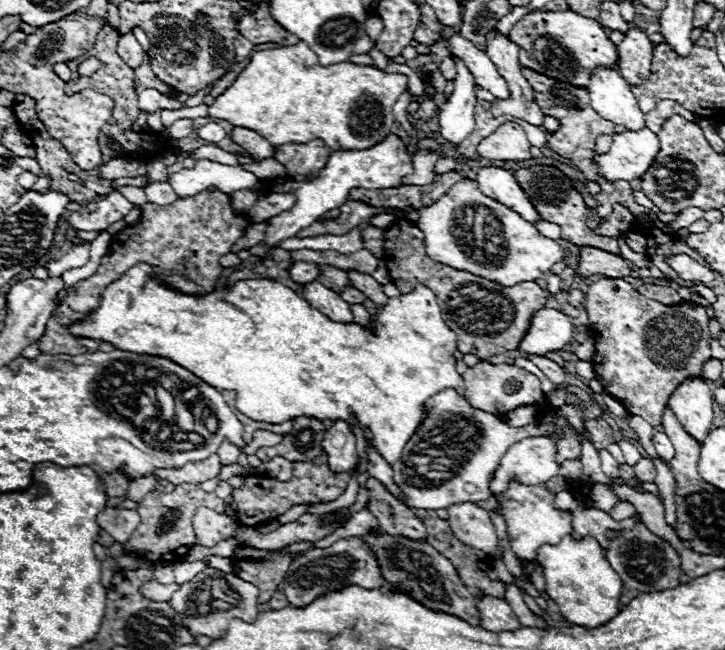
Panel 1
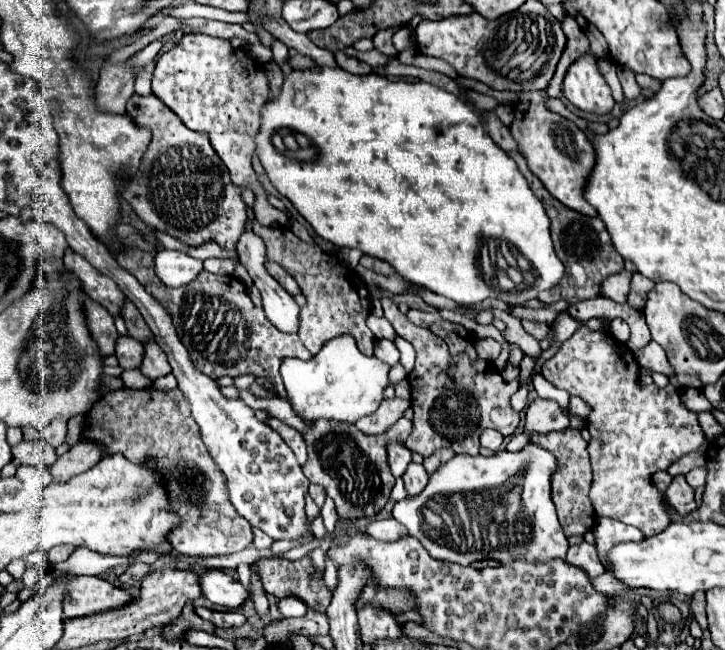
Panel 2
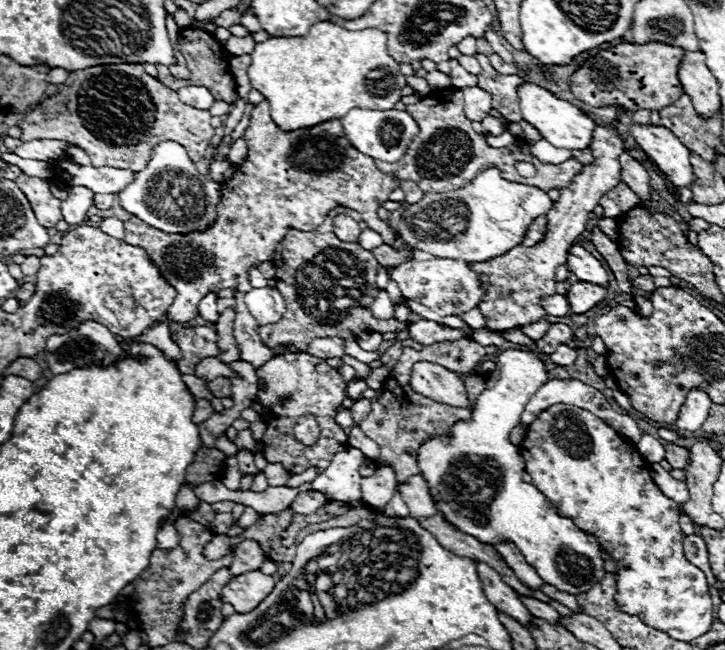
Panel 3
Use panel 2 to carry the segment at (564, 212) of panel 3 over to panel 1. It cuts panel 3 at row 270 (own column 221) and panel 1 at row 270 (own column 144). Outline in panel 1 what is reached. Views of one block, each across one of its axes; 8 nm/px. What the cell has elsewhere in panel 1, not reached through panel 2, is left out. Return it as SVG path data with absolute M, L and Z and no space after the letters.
M398 218L384 234L384 262L394 286L408 294L418 284L424 284L436 294L436 300L444 312L448 328L458 336L458 350L462 354L474 354L486 360L508 350L516 350L522 342L532 314L546 304L546 292L536 282L520 282L514 286L500 286L492 280L474 276L464 270L450 268L434 262L424 250L424 234L420 228L410 226L406 218Z

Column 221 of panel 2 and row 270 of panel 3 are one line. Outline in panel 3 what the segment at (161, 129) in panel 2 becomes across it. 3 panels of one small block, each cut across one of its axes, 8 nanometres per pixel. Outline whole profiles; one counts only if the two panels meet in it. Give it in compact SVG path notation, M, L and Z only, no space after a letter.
M264 100L254 106L244 140L248 144L248 156L240 166L234 166L232 178L220 186L222 198L216 206L218 216L206 230L168 234L132 216L124 222L124 242L144 248L150 262L160 270L166 282L174 286L176 298L164 314L164 320L168 322L190 322L198 316L198 304L208 292L232 288L236 300L234 336L240 358L258 368L272 358L272 352L262 344L256 334L256 320L244 306L244 296L250 292L248 268L256 268L270 260L274 248L284 240L290 228L312 232L336 206L360 212L362 220L382 234L384 242L392 244L394 232L386 222L378 220L378 206L388 200L388 194L396 188L406 192L408 204L422 200L424 194L412 180L398 180L380 172L370 156L362 156L346 140L340 120L282 132L272 122L270 106Z

